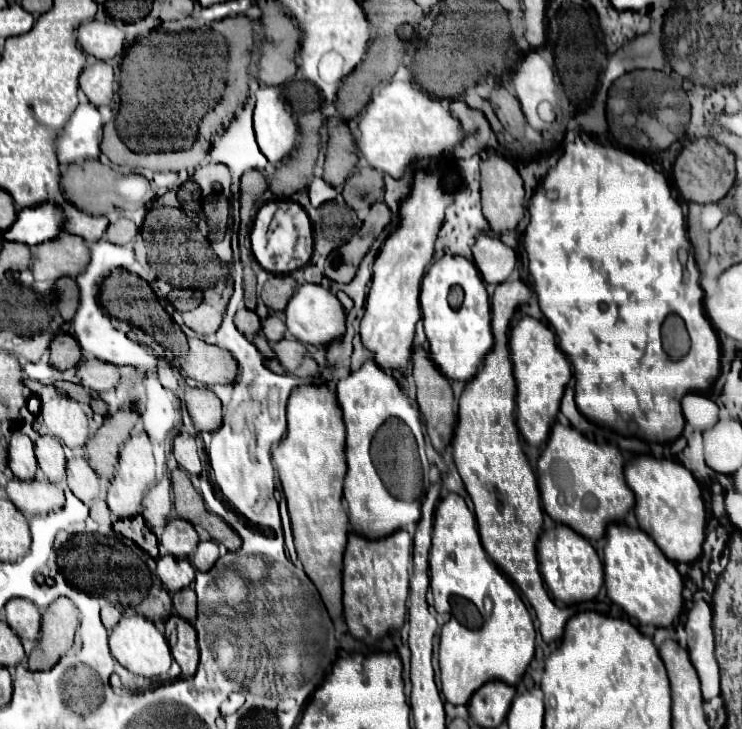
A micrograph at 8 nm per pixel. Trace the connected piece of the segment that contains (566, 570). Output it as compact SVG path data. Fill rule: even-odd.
M557 523L551 529L545 529L537 543L537 557L539 557L539 567L543 573L543 579L545 579L547 587L551 589L551 595L557 601L571 605L571 603L593 599L599 593L599 589L603 585L601 559L595 553L589 539L585 539L571 527Z

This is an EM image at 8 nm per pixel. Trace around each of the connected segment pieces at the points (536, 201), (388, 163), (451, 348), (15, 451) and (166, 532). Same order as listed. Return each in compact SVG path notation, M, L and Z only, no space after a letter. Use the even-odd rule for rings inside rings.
M577 135L573 143L565 145L563 155L529 199L529 225L523 237L539 307L555 329L559 349L575 369L575 403L579 411L621 435L637 435L661 443L679 437L685 423L681 399L689 391L705 393L709 389L719 373L721 353L719 339L705 317L697 263L689 259L687 267L683 267L677 259L679 247L691 247L691 243L687 239L683 207L679 197L673 195L669 177L643 157L627 153L609 141ZM547 193L555 193L557 199L547 197ZM663 347L677 361L671 361Z
M387 81L377 87L369 105L361 113L361 121L355 133L357 149L367 159L367 163L373 169L391 175L393 179L399 179L415 159L431 159L443 151L453 151L461 139L463 133L459 121L451 115L447 105L429 93L423 93L419 85L409 81Z
M449 253L437 259L429 267L421 283L421 309L425 317L423 319L425 335L431 345L431 357L435 357L435 365L449 379L469 381L477 373L477 367L481 365L483 357L493 347L489 295L475 263L463 255L449 255ZM455 283L461 285L465 291L465 301L459 309L453 309L447 301L449 289Z
M15 431L9 443L9 469L19 479L31 479L37 471L33 441L21 431Z
M173 517L173 519L169 519L169 523L163 529L161 543L167 553L171 553L175 557L187 557L193 553L195 545L199 543L199 537L197 537L195 527L189 521Z

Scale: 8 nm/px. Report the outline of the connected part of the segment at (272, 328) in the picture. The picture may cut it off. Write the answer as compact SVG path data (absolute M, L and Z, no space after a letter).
M269 315L267 319L261 321L261 331L263 331L263 335L265 335L271 343L275 343L275 341L279 341L279 339L283 337L283 333L285 333L285 323L283 323L279 317Z

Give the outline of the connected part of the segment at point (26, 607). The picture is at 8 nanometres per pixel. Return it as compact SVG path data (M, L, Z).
M15 597L15 599L7 601L7 605L5 605L5 621L9 623L9 627L19 637L35 639L39 635L41 615L39 615L37 607L27 599Z

